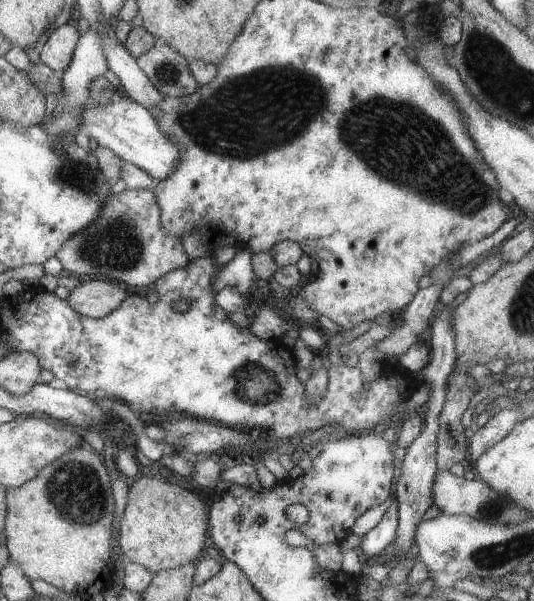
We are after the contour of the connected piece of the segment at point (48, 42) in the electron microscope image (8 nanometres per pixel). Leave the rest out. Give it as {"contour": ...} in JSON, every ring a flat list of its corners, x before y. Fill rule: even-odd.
{"contour":[[74,21,56,28,38,48,42,62,54,72,62,74,71,63,78,39]]}

